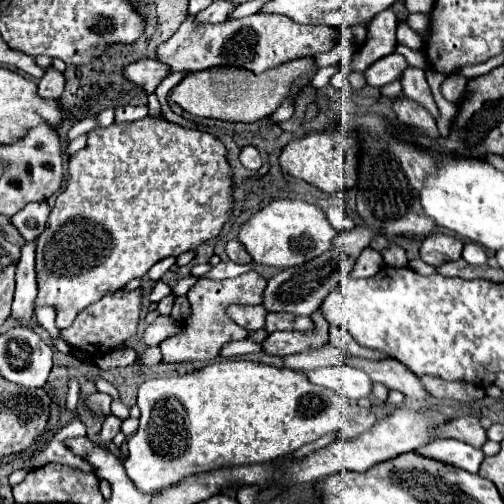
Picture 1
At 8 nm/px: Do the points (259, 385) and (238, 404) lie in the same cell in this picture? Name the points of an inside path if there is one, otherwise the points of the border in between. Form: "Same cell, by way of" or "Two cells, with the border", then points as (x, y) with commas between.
Same cell, by way of (254, 399)

